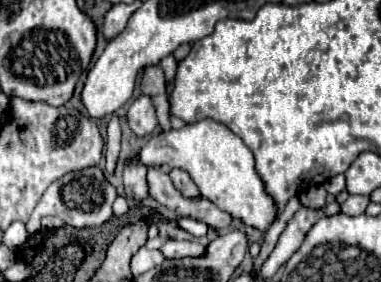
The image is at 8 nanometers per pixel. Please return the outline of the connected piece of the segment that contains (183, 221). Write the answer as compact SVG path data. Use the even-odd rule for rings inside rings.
M181 217L181 219L177 219L177 221L179 221L179 227L187 229L187 231L189 231L191 235L195 235L195 237L203 237L203 235L207 233L207 225L201 223L201 221L197 221L197 219Z

